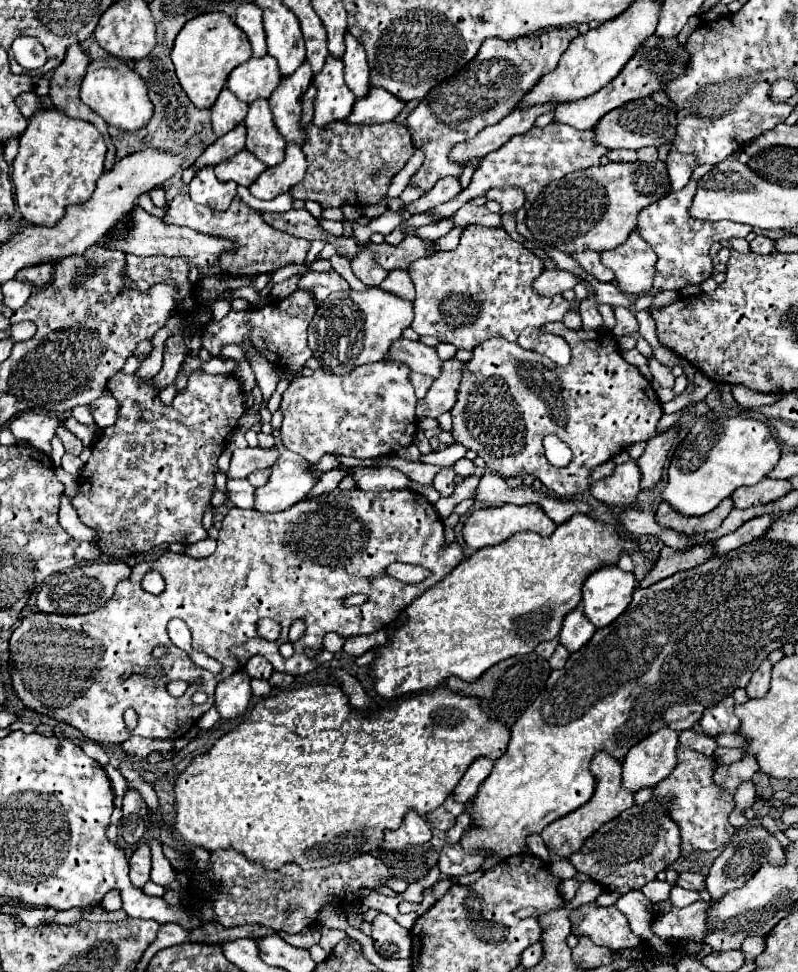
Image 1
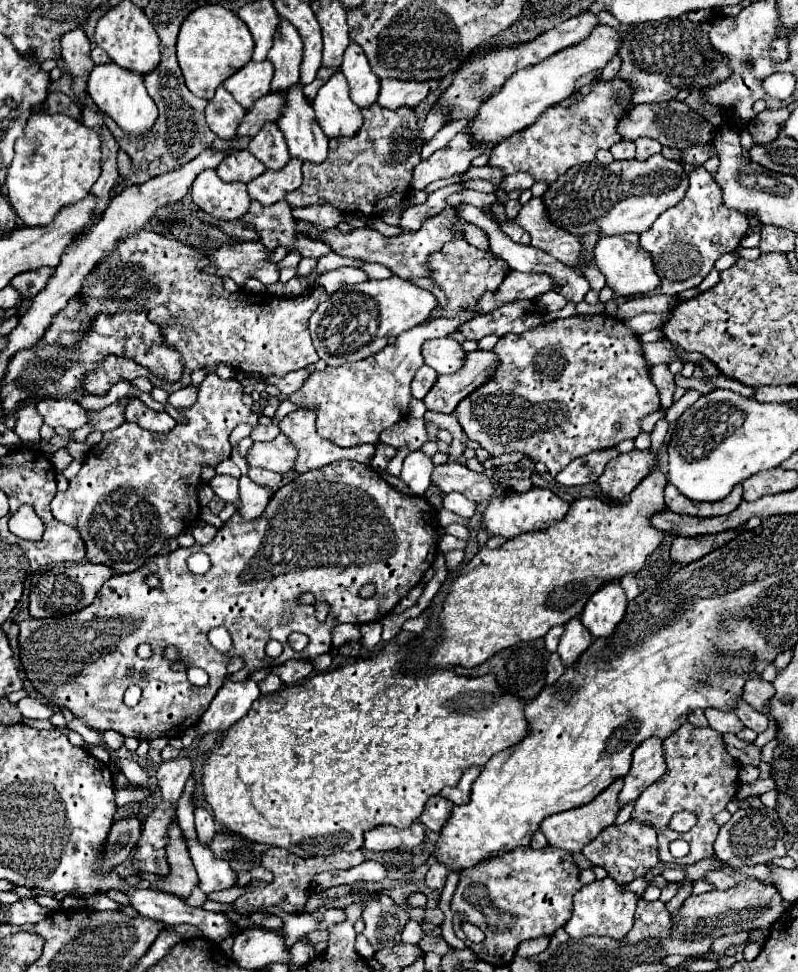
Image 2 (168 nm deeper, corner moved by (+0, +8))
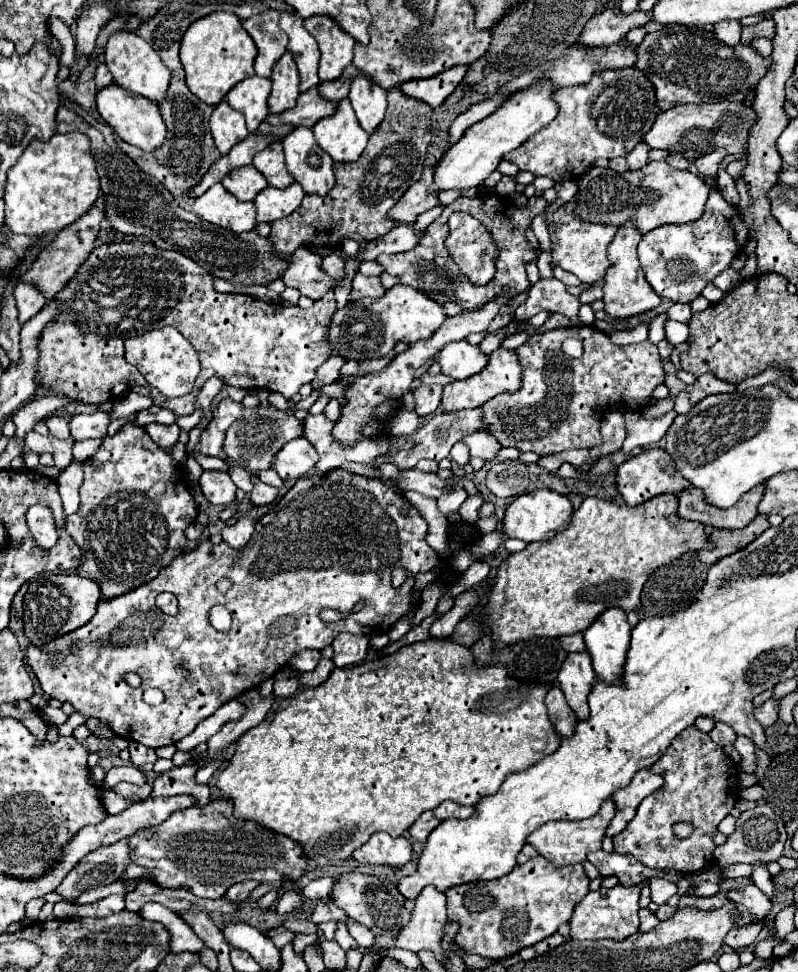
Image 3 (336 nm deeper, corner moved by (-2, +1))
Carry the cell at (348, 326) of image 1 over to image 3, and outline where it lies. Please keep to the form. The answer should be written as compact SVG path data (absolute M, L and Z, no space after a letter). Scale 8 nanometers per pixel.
M395 285L381 299L363 299L355 303L347 303L345 309L337 311L329 323L329 343L333 347L333 355L341 355L345 359L377 359L389 355L389 351L401 341L425 341L429 339L447 319L445 309L423 293Z

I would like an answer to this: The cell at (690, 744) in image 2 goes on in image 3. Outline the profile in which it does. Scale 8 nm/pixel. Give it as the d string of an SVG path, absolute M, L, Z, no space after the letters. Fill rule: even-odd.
M687 727L671 741L665 755L661 755L649 771L663 773L663 787L651 793L637 807L637 815L631 819L625 831L613 837L615 851L631 855L649 869L677 869L679 873L695 873L713 865L713 833L717 825L729 815L737 801L739 773L735 763L723 753L711 737L697 727ZM675 823L693 825L693 833L679 839L673 833Z

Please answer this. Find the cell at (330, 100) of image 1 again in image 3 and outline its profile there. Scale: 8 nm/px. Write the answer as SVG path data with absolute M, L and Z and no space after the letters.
M349 99L339 101L335 115L317 121L313 125L313 135L317 145L327 151L333 161L339 163L351 163L359 159L369 139L369 135L361 131Z

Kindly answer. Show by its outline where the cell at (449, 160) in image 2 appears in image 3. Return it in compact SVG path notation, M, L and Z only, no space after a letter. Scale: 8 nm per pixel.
M427 167L417 183L413 183L407 193L399 199L399 203L387 213L387 219L393 219L401 225L413 225L423 211L429 211L437 205L437 197L427 189L433 183L435 167Z

